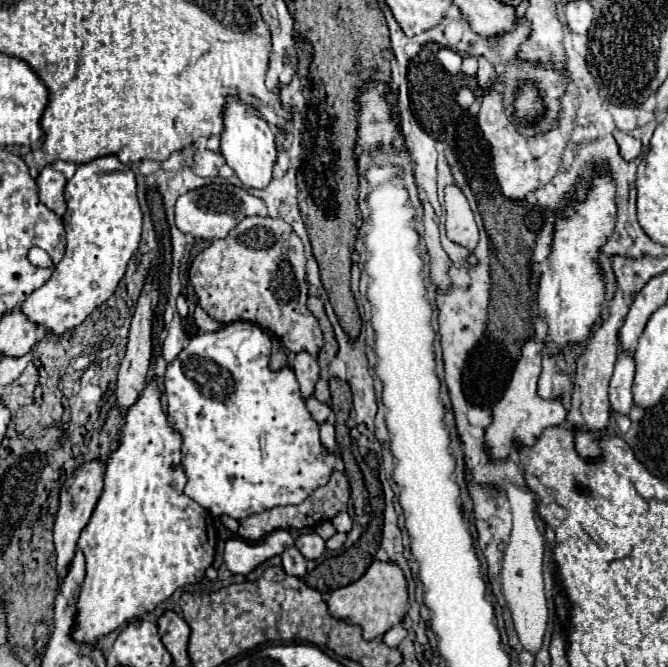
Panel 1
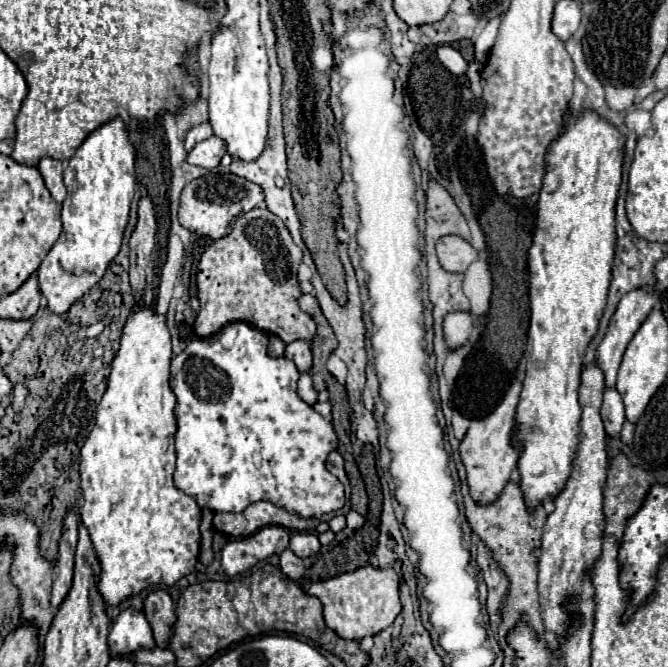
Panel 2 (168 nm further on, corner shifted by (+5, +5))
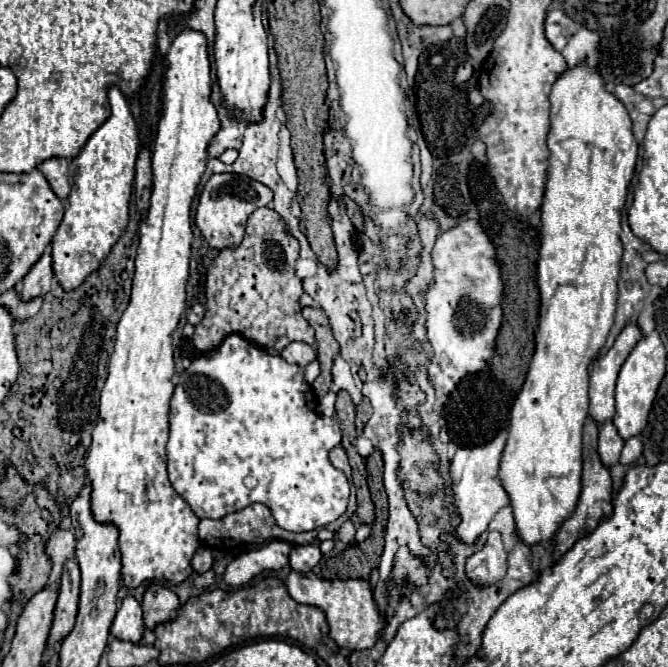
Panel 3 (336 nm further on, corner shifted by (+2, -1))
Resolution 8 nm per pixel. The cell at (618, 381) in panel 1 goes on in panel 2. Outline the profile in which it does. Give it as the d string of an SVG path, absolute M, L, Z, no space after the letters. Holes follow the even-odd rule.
M606 388L604 402L602 402L602 420L608 436L618 436L622 422L624 422L624 402L616 388Z

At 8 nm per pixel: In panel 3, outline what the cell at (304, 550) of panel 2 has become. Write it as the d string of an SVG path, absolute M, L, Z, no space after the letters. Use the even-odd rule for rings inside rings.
M305 544L305 546L293 546L291 548L291 568L299 574L311 572L313 566L321 560L321 550L317 544Z

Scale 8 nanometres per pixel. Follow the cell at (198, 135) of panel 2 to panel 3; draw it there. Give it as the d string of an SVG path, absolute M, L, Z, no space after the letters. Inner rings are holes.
M183 28L177 32L177 36L171 42L171 48L167 52L167 68L165 68L165 78L163 78L163 114L157 124L157 136L153 142L153 188L151 188L151 198L149 198L149 208L145 218L139 224L139 248L137 248L137 258L135 258L135 276L133 276L133 288L131 288L131 300L125 312L121 314L121 320L117 324L117 336L115 336L115 350L109 358L109 376L107 382L101 390L101 406L99 406L99 422L93 430L93 442L89 448L89 454L85 458L85 468L87 468L87 480L93 486L91 492L91 504L93 504L93 514L99 522L111 522L119 528L119 548L121 548L121 558L123 558L123 582L129 588L137 588L145 580L169 580L173 584L181 584L191 572L191 558L199 546L197 538L197 526L199 518L191 510L191 506L173 490L169 478L167 478L167 456L165 456L165 444L169 436L169 400L173 396L173 382L171 378L175 373L175 362L173 348L171 348L171 334L175 332L181 314L185 312L185 288L187 288L187 278L189 278L189 260L191 260L191 242L193 242L193 230L191 230L191 202L197 194L197 184L205 172L207 164L207 146L211 138L219 132L221 122L217 116L215 106L211 104L211 64L209 64L209 52L207 52L207 38L199 30Z

